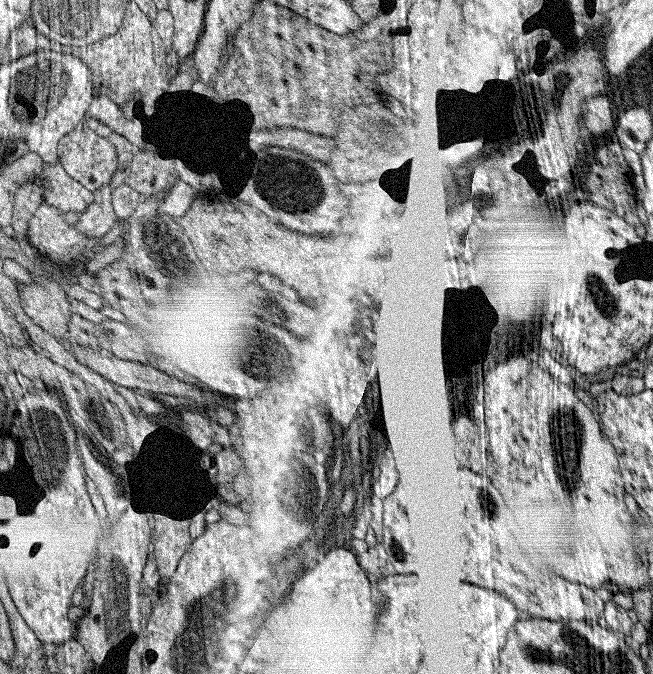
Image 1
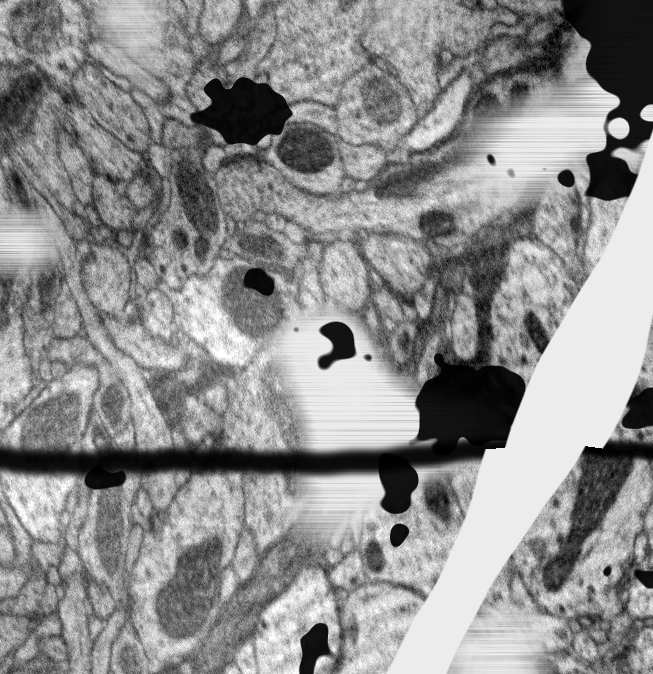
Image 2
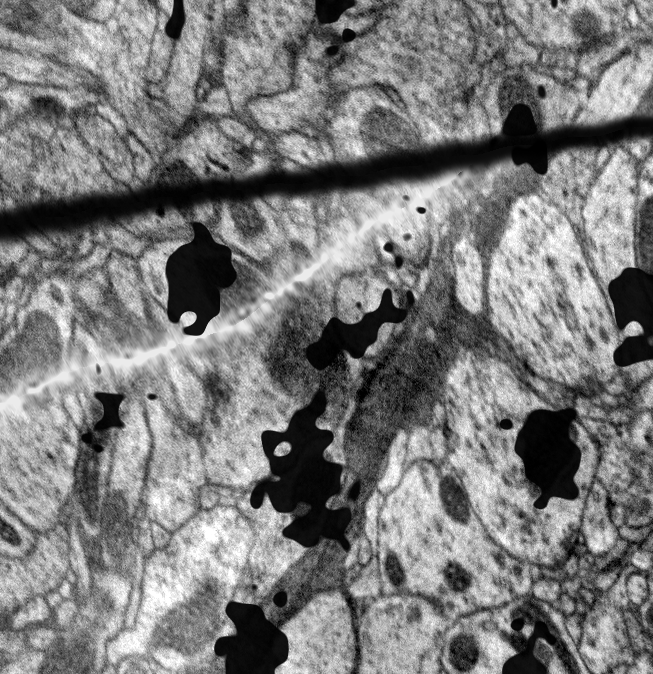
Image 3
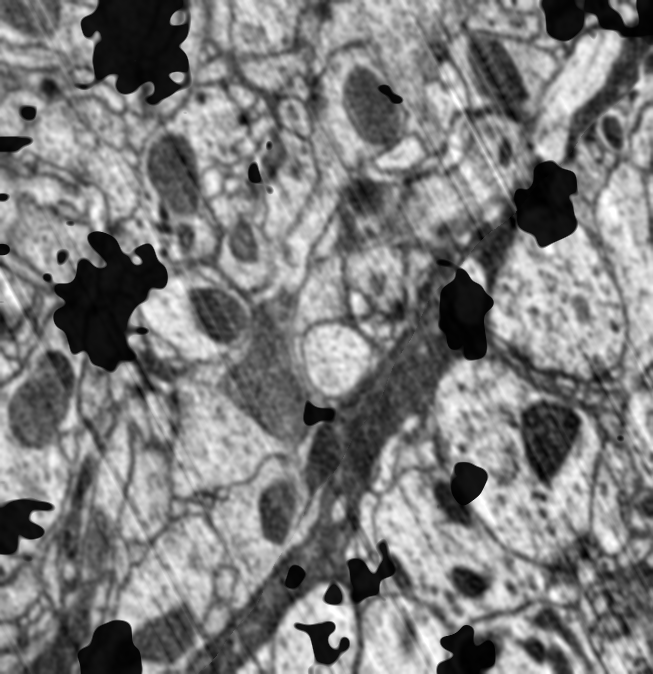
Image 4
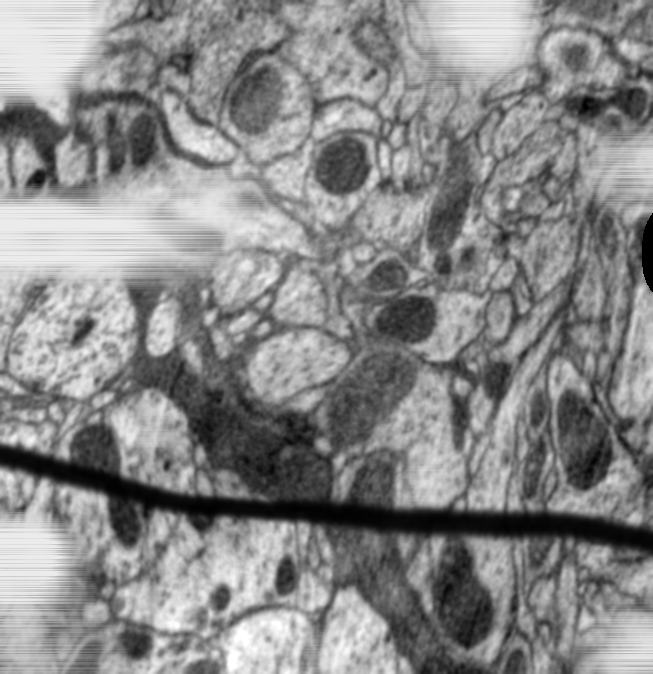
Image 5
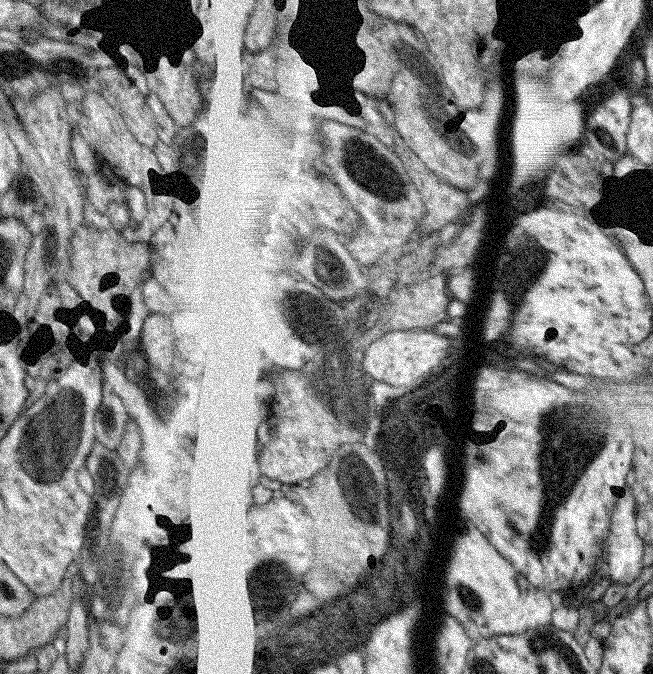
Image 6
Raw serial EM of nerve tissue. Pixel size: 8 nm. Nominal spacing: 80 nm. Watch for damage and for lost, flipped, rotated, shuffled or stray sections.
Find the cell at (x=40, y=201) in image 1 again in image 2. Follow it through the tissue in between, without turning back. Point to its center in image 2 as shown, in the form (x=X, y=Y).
(x=80, y=168)

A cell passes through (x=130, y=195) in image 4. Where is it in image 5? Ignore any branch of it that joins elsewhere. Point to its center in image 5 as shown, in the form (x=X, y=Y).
(x=532, y=156)

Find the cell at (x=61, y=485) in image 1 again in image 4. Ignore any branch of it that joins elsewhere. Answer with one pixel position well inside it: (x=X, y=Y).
(x=16, y=486)

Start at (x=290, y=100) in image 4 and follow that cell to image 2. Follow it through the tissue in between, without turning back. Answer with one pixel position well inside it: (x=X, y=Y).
(x=309, y=112)

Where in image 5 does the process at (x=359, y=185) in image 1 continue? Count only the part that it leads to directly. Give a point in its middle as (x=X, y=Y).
(x=284, y=176)

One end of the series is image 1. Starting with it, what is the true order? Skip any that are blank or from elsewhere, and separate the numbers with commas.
1, 2, 5, 6, 3, 4

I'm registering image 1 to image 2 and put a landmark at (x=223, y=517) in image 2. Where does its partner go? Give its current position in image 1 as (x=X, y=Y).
(x=226, y=565)

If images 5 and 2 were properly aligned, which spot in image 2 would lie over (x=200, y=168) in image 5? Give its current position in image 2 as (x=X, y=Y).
(x=431, y=153)

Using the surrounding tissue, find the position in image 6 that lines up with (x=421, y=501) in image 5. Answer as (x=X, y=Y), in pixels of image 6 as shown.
(x=313, y=475)

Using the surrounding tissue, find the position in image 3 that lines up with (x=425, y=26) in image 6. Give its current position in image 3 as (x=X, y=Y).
(x=410, y=93)

